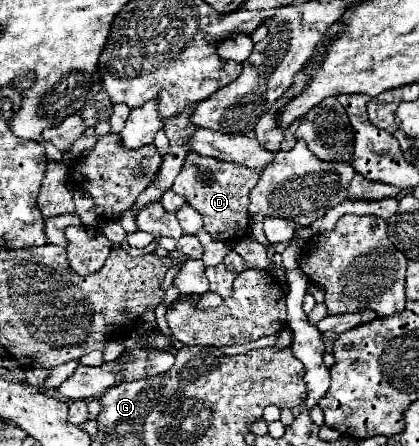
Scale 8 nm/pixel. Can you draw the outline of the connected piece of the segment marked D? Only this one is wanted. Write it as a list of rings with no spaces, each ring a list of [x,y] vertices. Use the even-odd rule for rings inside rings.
[[[188,153],[186,163],[172,185],[172,191],[184,195],[186,201],[204,217],[204,231],[212,239],[234,243],[248,237],[250,233],[248,193],[254,189],[258,179],[260,177],[256,177],[252,169],[242,169],[242,165],[216,161],[212,157],[202,157],[198,153]]]

